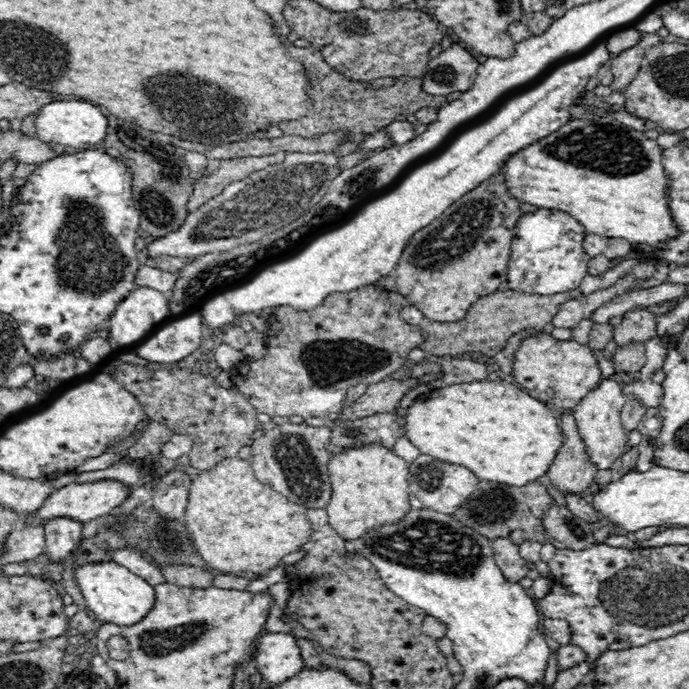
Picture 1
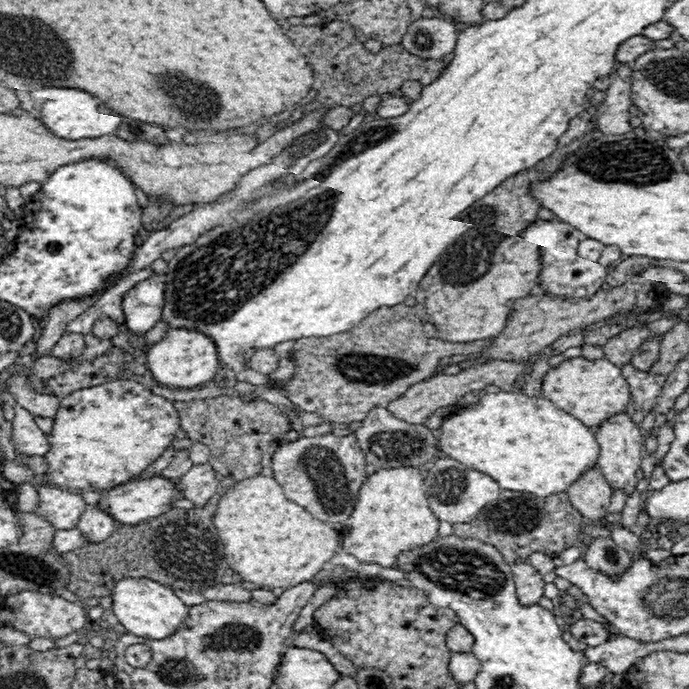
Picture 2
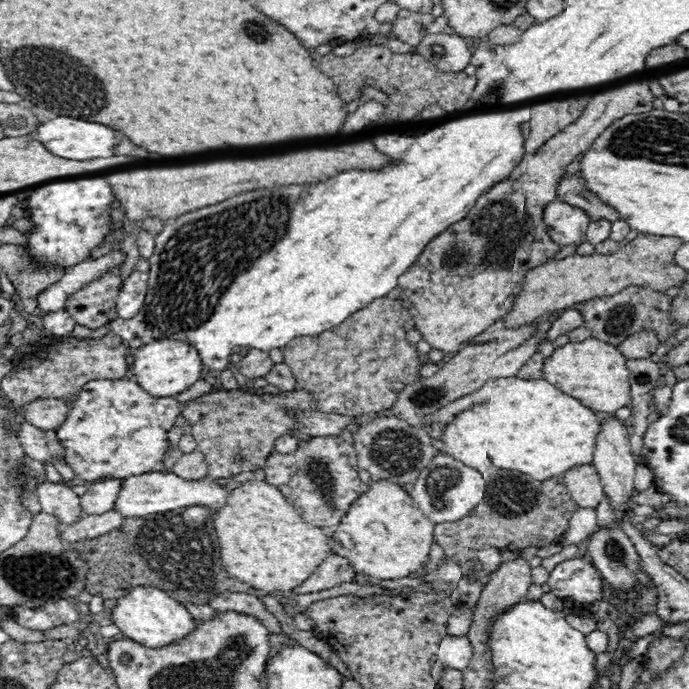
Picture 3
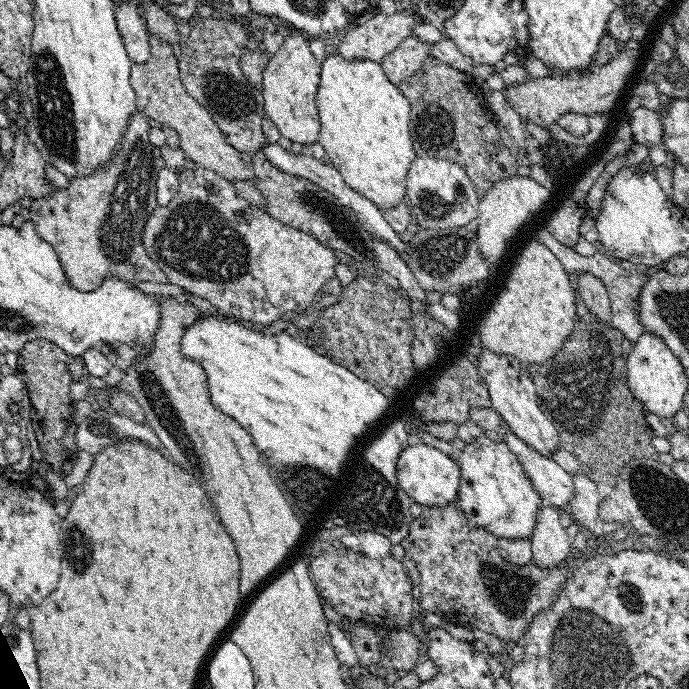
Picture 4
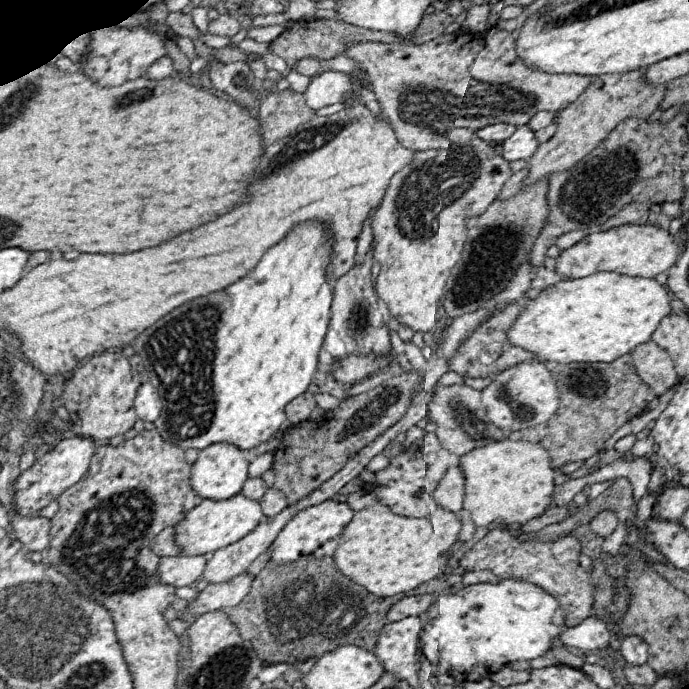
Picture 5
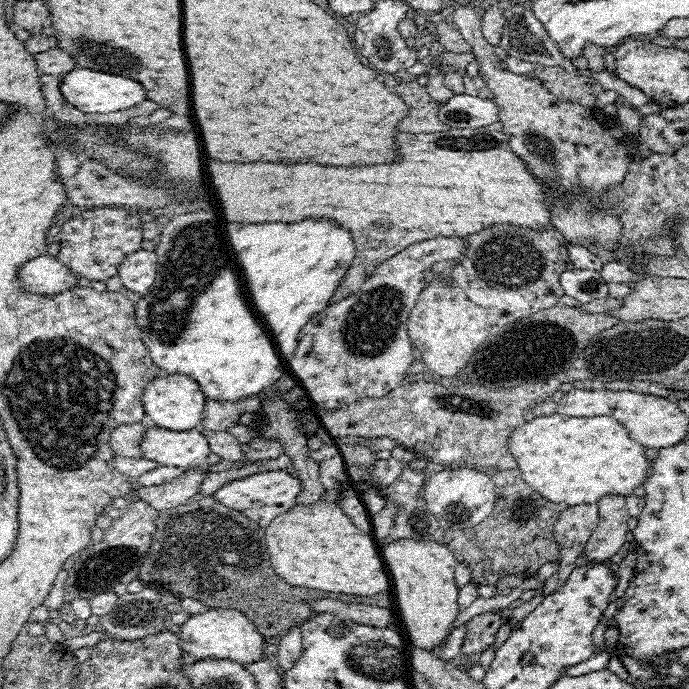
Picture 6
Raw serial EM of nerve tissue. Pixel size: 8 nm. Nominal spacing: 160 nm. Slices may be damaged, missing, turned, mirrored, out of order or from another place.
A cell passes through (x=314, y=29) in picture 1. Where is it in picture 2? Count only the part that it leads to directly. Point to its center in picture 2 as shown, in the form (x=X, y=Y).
(x=386, y=19)

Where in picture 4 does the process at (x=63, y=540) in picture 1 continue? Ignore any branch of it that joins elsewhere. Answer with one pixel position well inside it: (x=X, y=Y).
(x=554, y=484)

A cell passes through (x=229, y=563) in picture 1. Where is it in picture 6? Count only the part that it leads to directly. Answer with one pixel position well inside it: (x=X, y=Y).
(x=315, y=547)

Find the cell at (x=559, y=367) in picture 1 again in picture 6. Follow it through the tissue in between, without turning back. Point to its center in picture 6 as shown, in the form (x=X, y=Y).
(x=656, y=423)

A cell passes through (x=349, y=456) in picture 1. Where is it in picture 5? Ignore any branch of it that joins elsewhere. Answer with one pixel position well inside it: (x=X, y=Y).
(x=509, y=482)

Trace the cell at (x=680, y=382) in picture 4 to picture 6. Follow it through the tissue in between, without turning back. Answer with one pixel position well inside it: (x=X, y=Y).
(x=216, y=633)

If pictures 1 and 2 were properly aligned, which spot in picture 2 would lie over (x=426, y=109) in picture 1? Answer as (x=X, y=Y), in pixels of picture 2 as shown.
(x=402, y=88)

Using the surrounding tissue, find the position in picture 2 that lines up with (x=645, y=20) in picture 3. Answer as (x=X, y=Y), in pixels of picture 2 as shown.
(x=627, y=11)

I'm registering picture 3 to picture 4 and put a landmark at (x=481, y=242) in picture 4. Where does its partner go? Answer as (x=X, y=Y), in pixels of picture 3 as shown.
(x=400, y=502)

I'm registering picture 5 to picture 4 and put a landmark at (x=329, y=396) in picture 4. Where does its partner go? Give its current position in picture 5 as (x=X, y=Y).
(x=300, y=325)

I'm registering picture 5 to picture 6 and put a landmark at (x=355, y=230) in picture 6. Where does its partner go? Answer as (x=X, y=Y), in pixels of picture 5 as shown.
(x=308, y=259)

